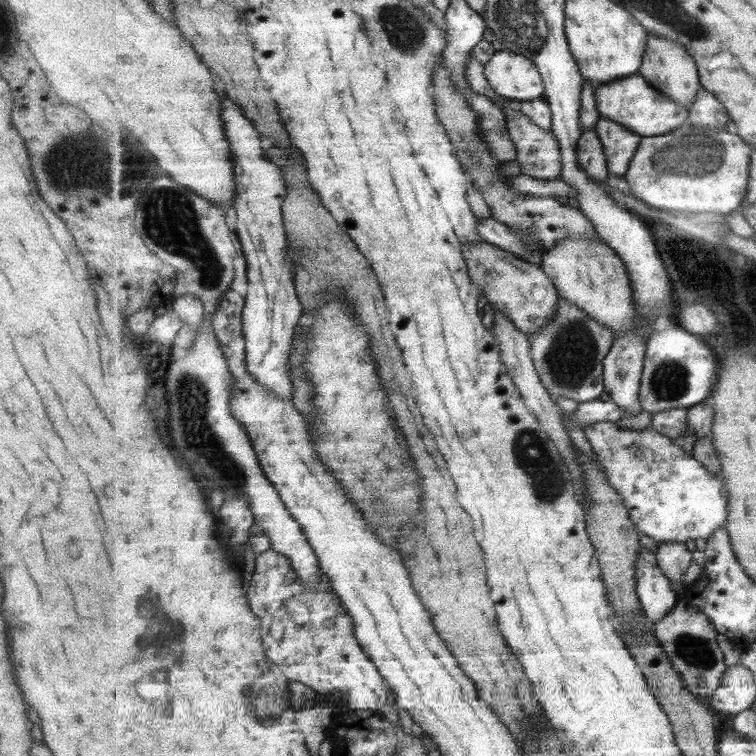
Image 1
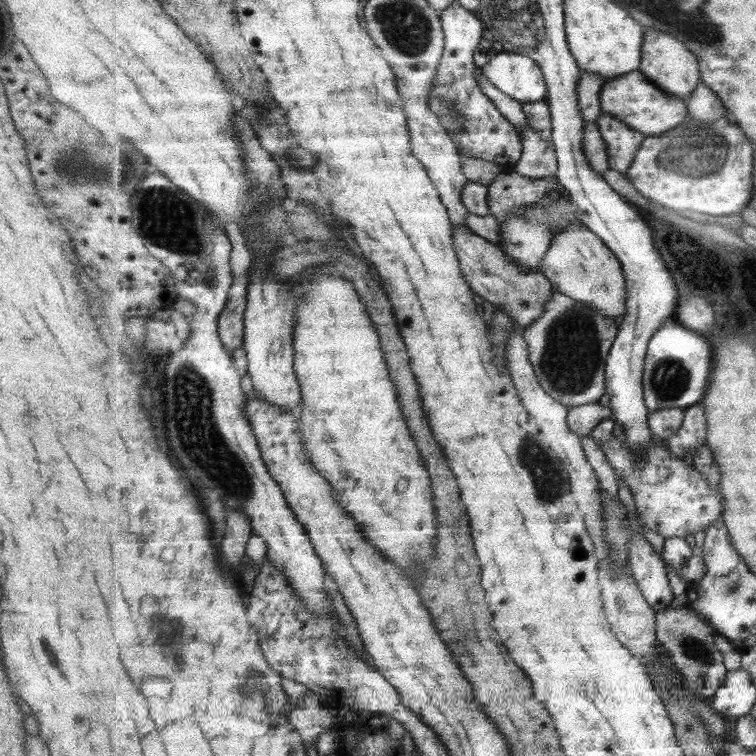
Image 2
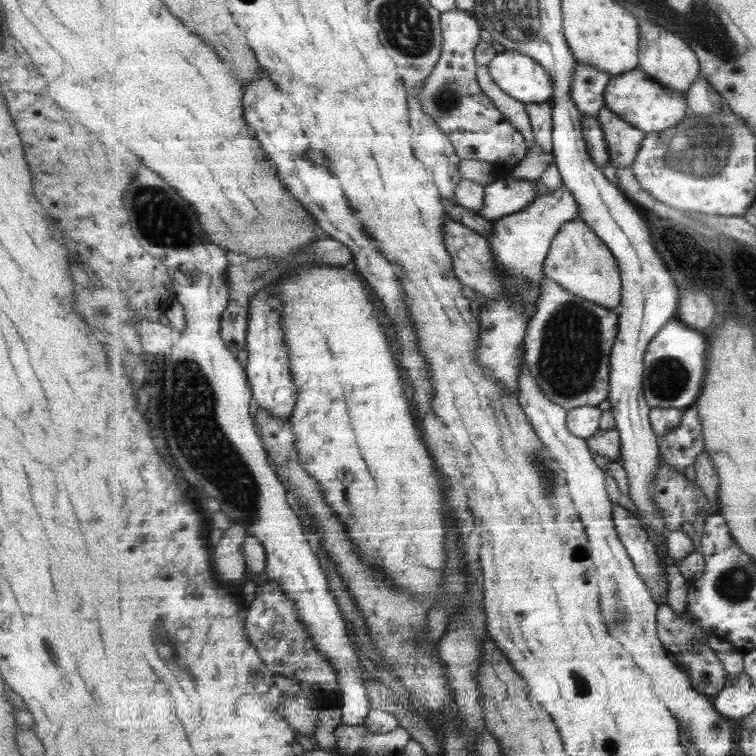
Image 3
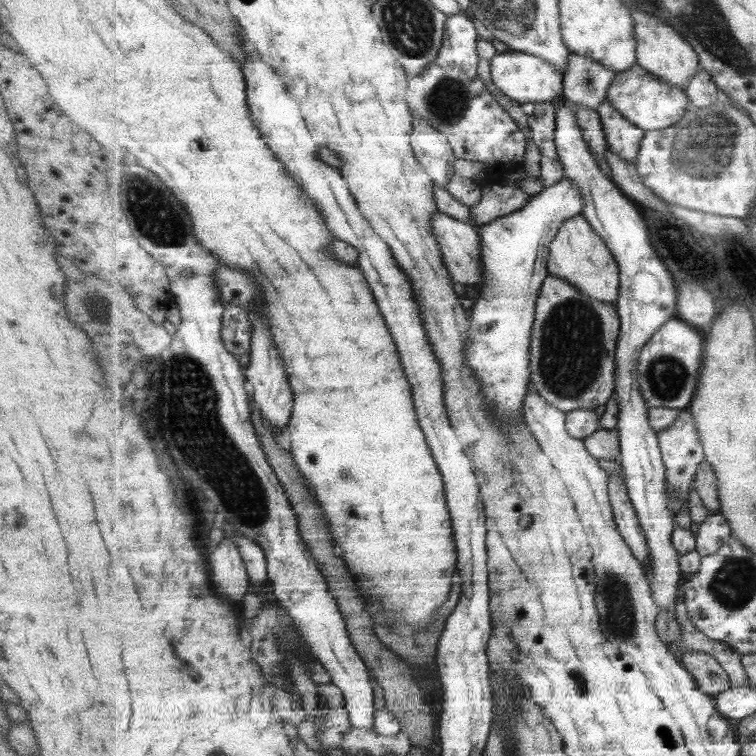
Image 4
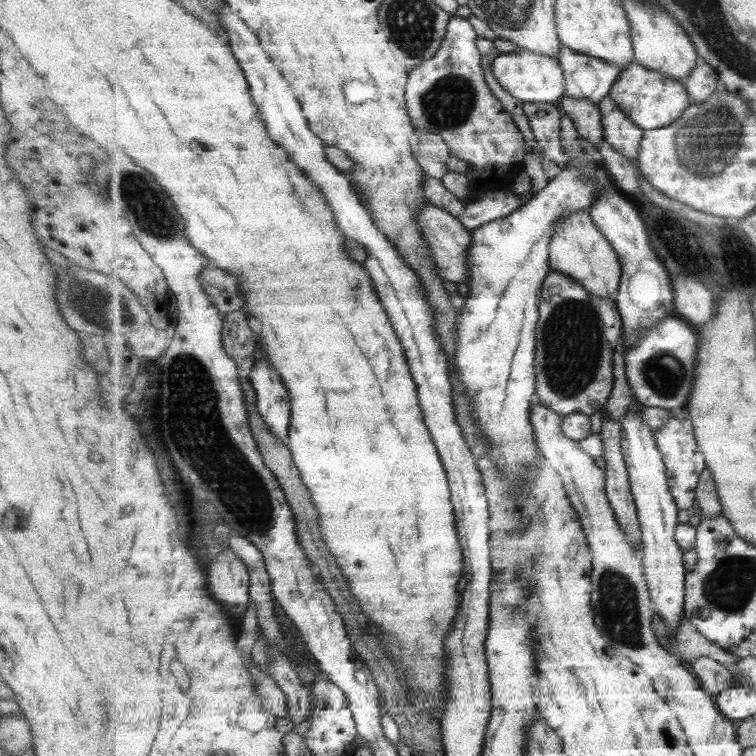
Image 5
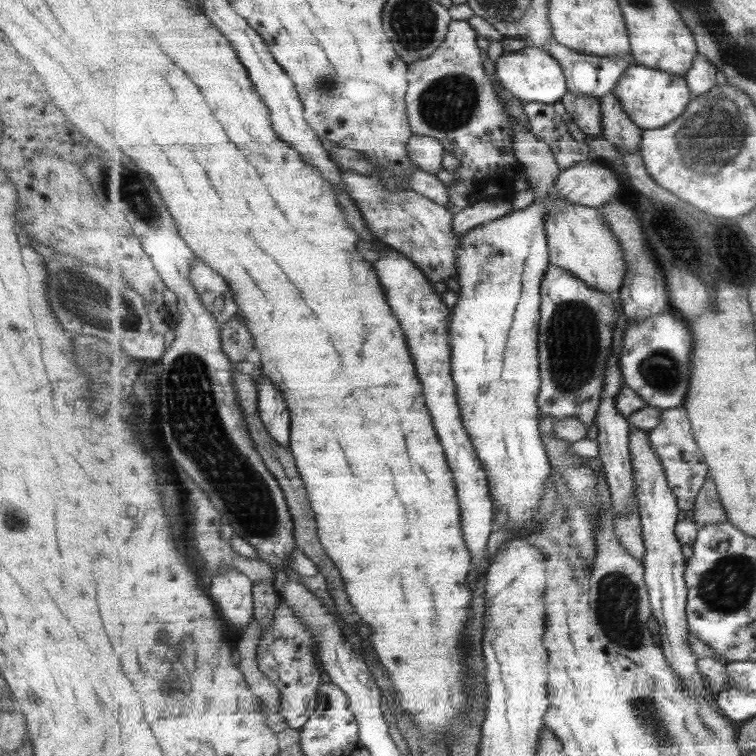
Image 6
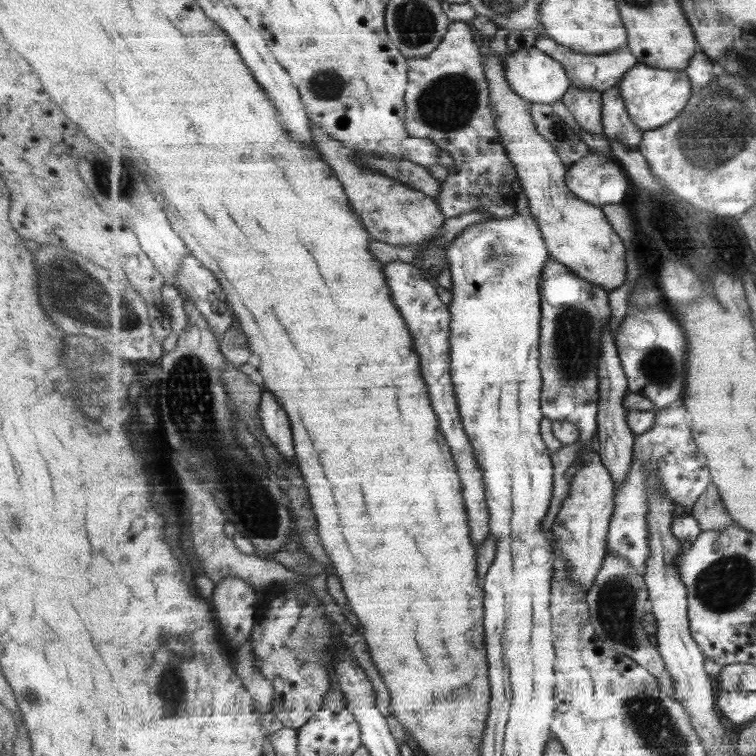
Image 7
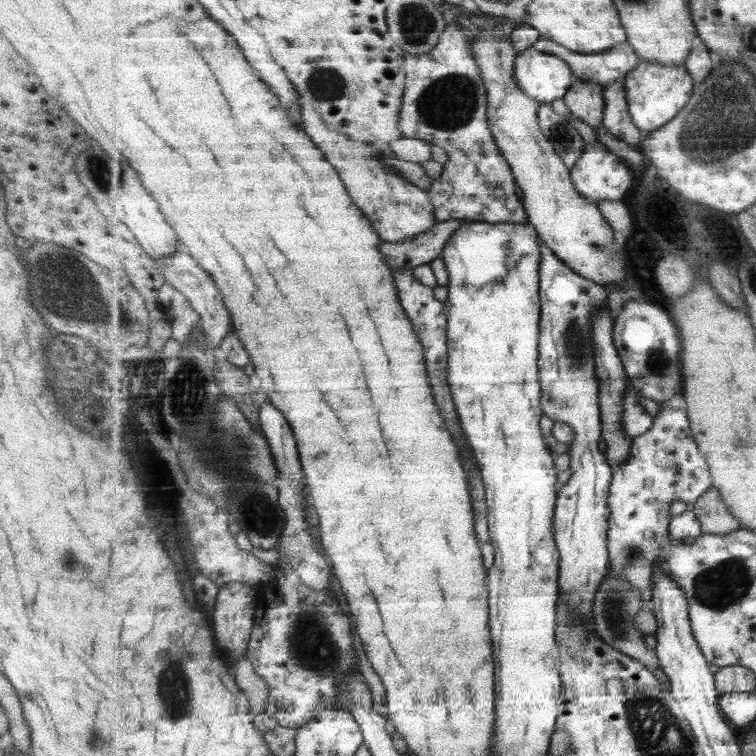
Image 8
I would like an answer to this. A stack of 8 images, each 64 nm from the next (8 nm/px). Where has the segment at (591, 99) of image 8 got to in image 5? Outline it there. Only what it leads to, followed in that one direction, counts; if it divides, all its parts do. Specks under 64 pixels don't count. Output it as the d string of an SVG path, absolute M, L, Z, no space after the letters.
M563 95L558 103L563 113L574 119L579 135L596 148L605 141L605 128L599 105L589 99L576 99Z

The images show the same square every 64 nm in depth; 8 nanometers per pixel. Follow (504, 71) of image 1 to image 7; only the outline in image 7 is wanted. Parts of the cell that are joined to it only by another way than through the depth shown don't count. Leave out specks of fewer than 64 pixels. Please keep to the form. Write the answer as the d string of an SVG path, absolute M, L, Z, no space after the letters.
M536 46L530 49L510 53L505 58L505 75L510 80L511 87L532 103L552 105L553 102L564 100L567 91L572 87L570 76L562 62L551 58Z

